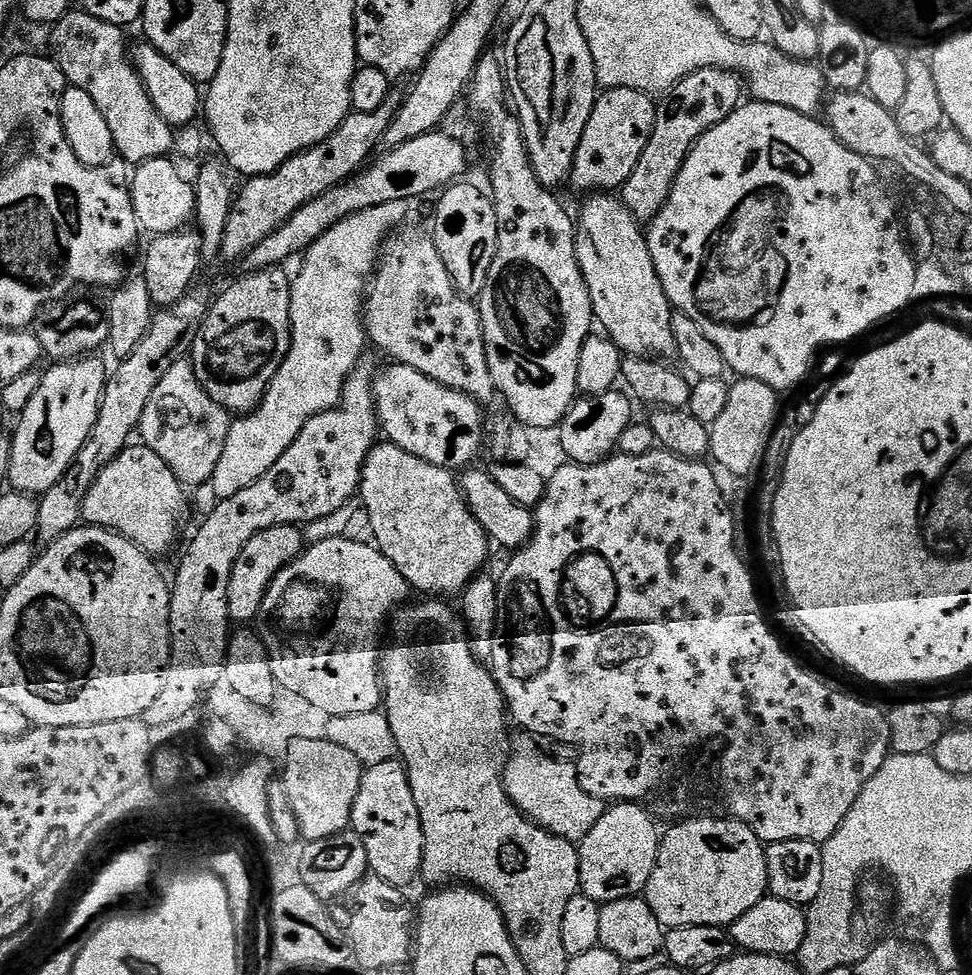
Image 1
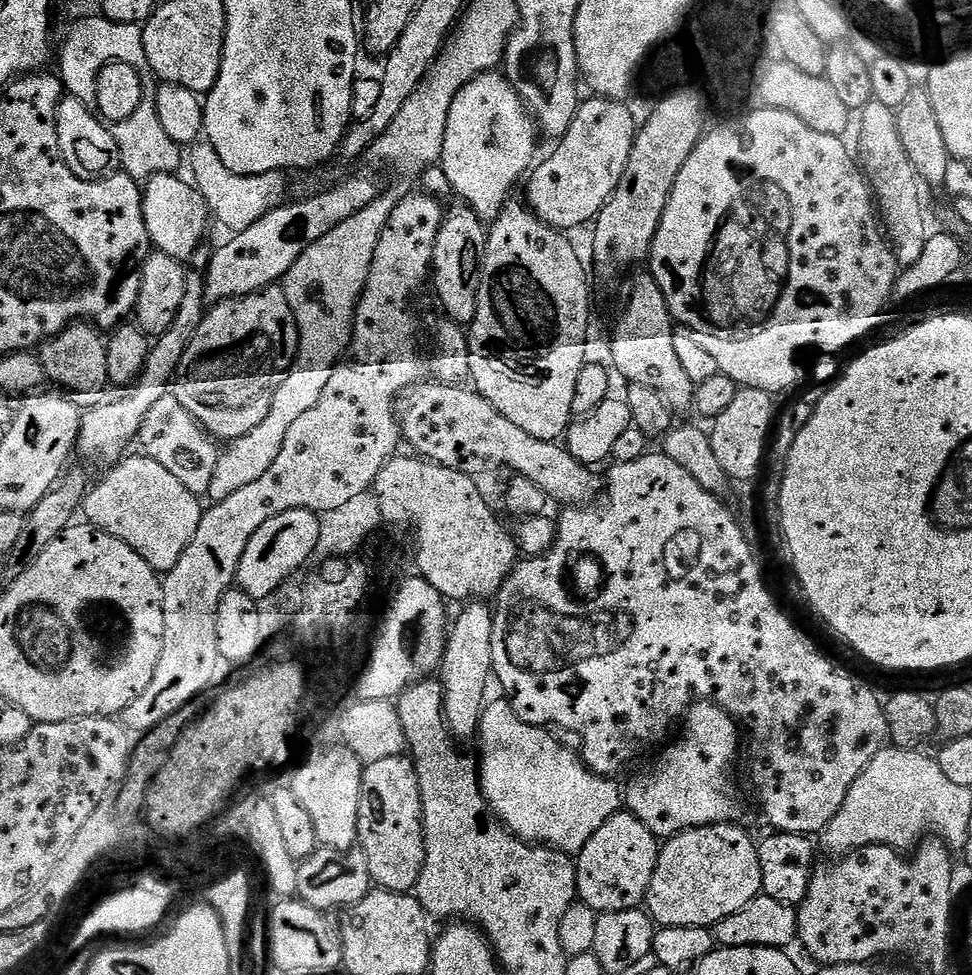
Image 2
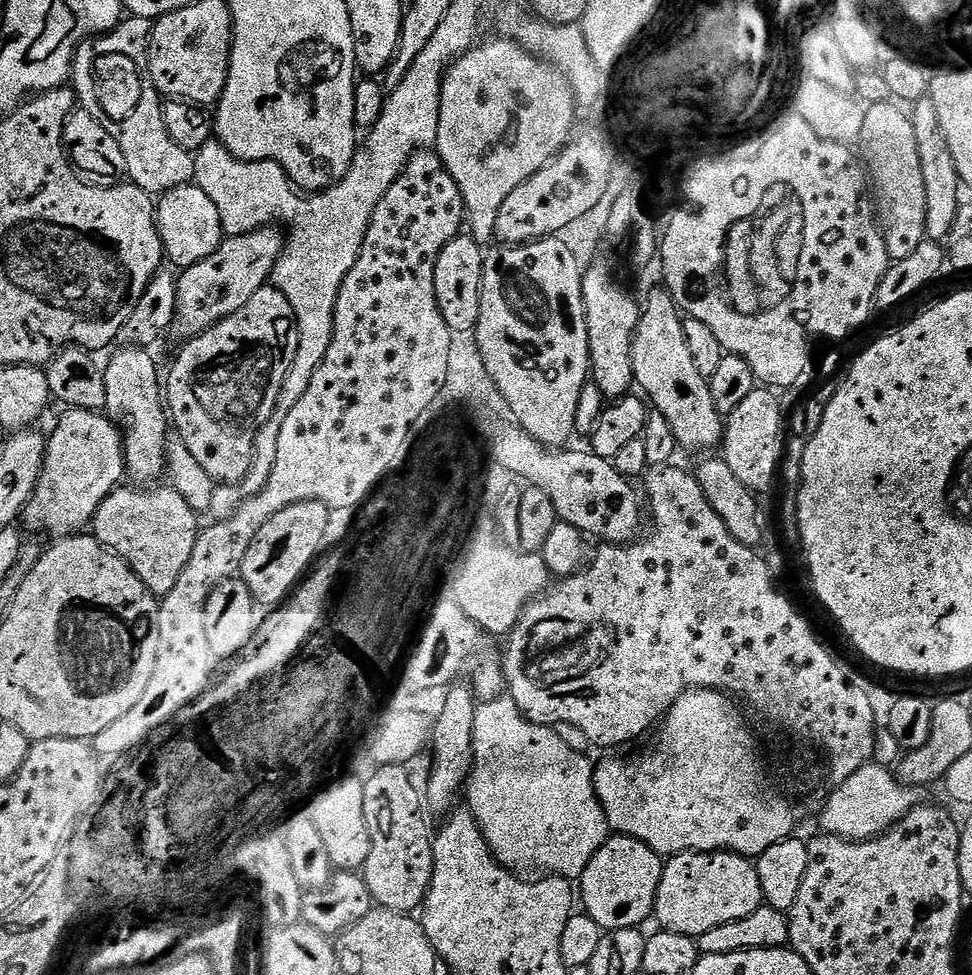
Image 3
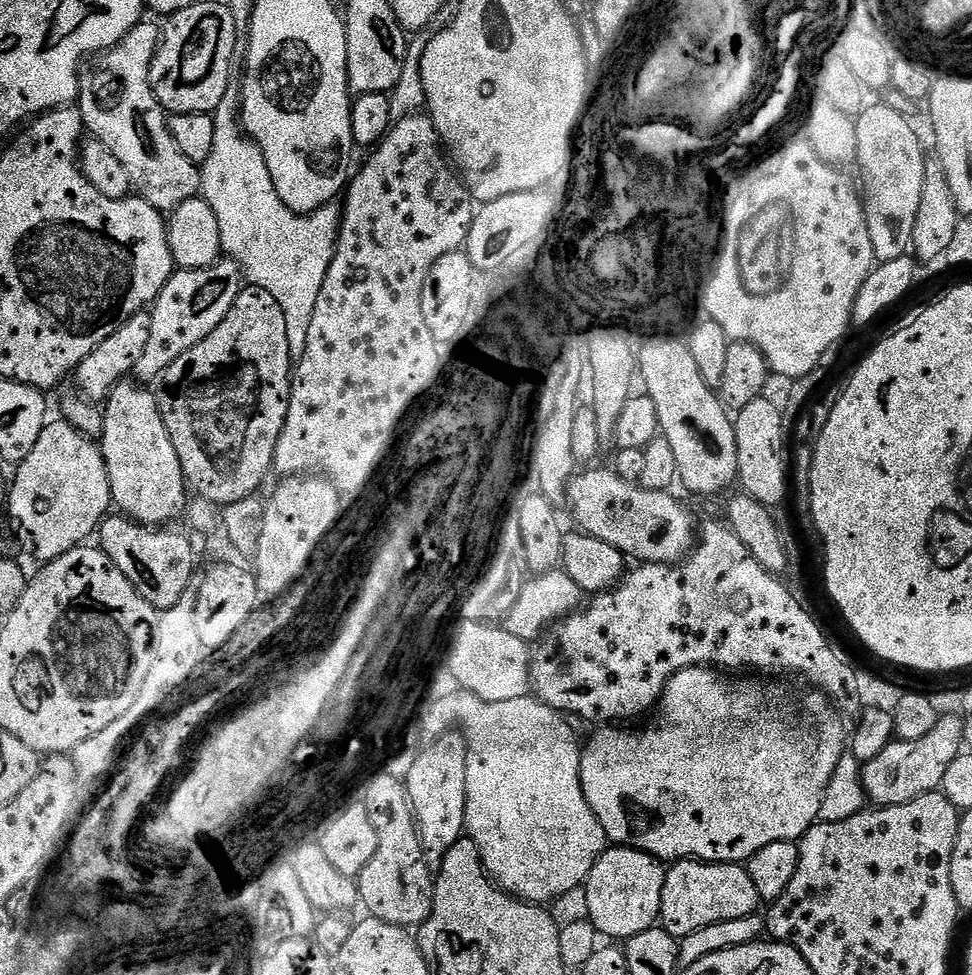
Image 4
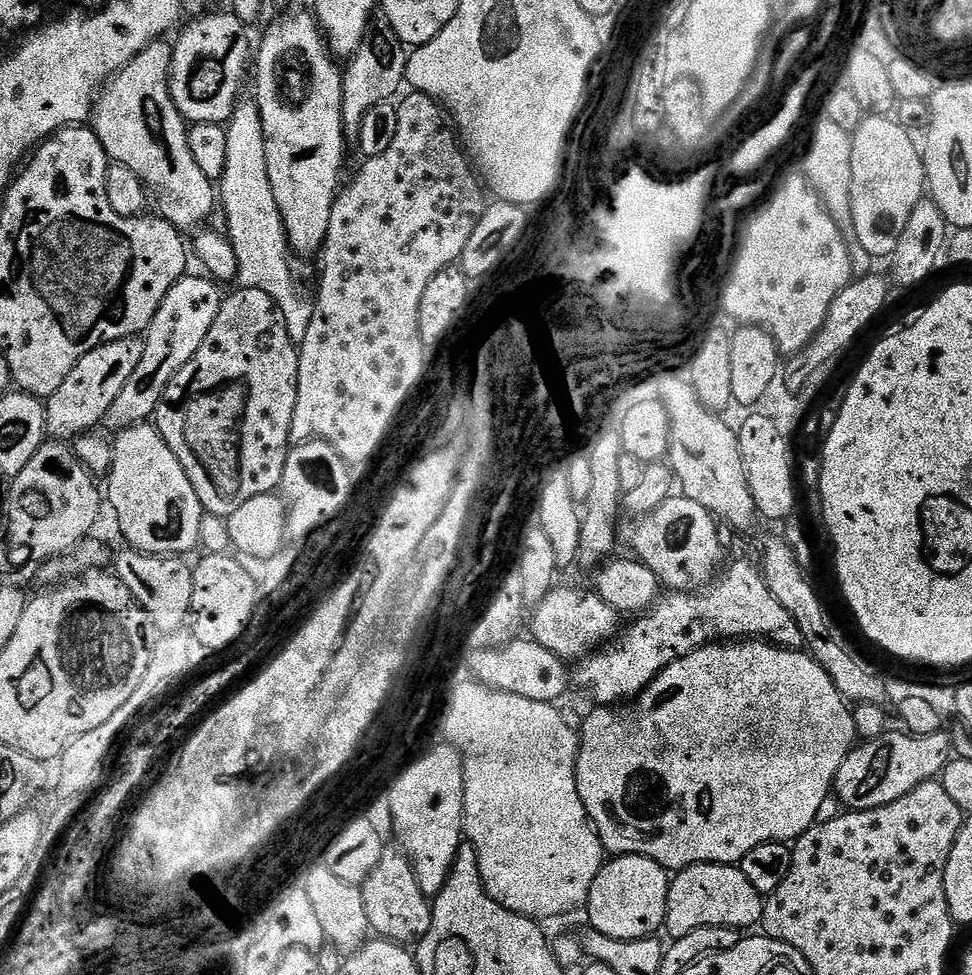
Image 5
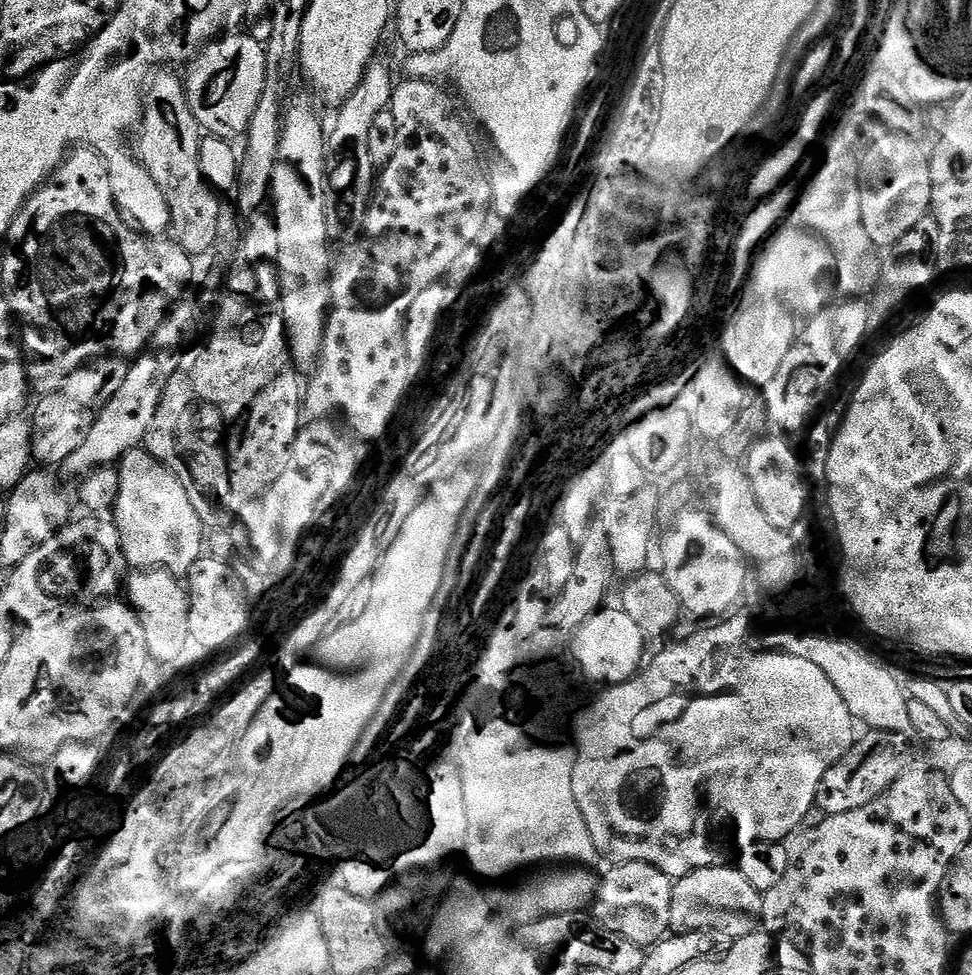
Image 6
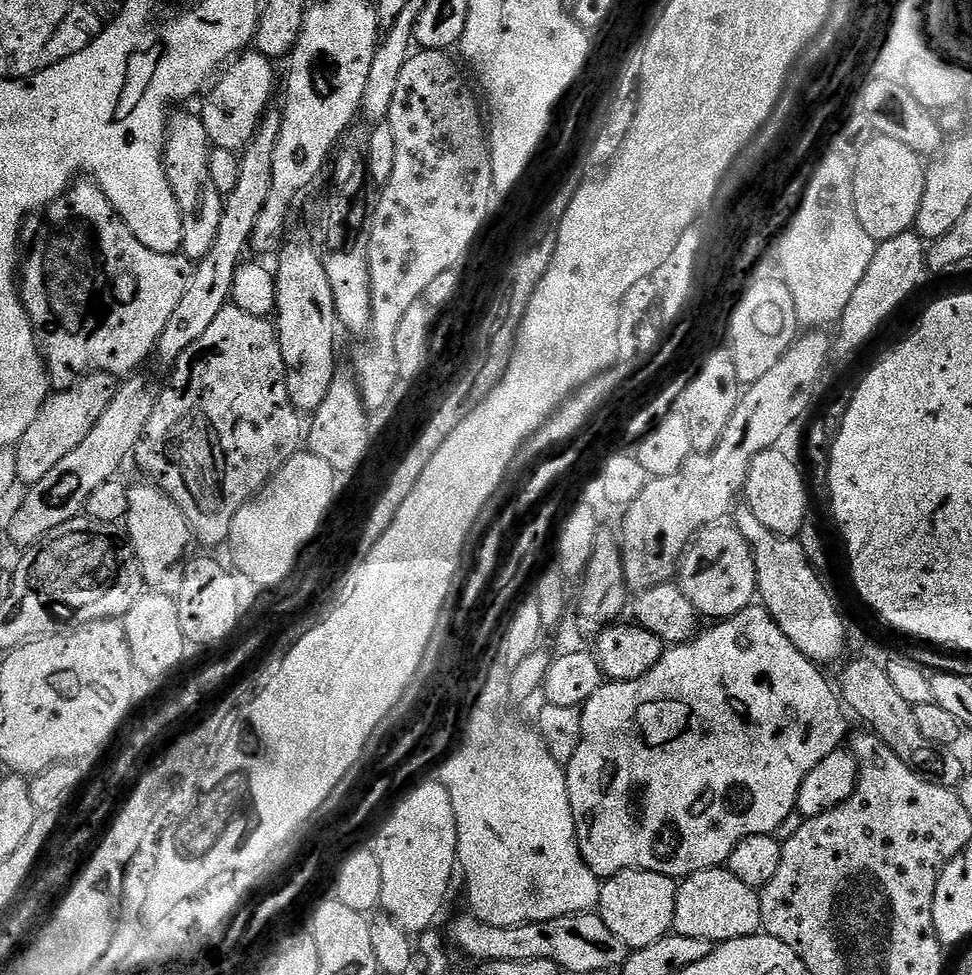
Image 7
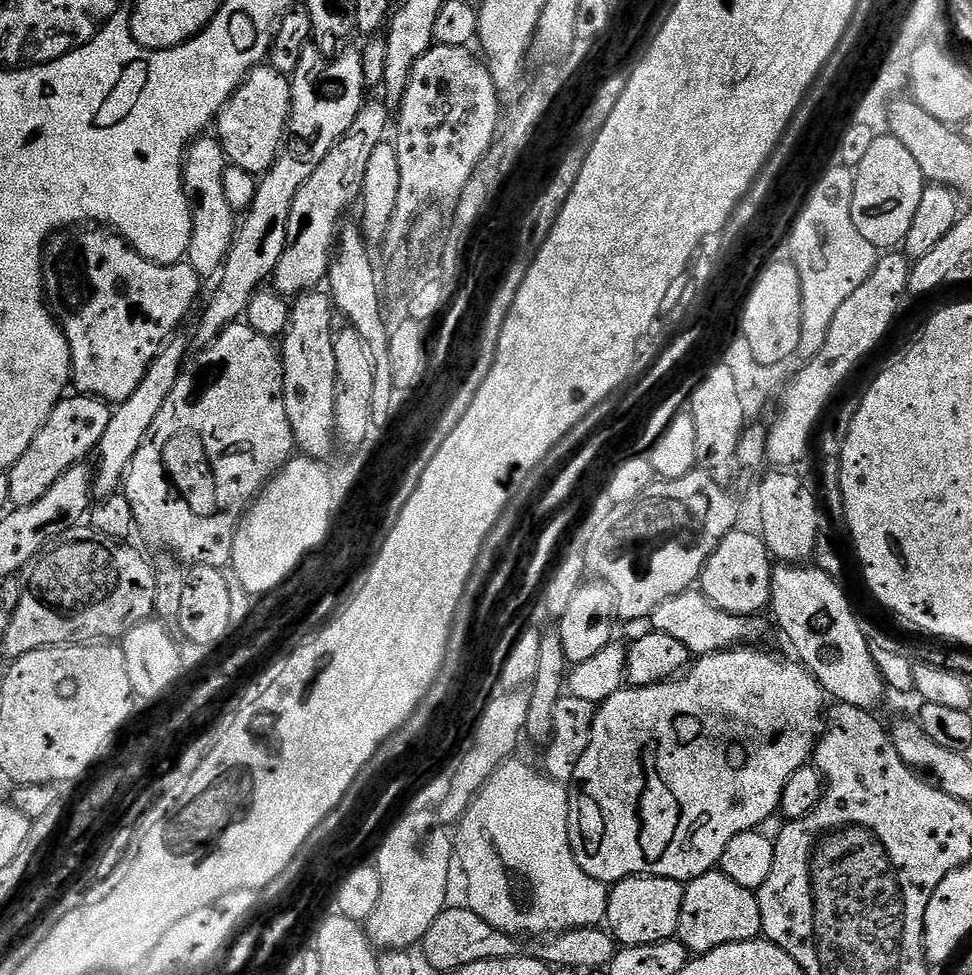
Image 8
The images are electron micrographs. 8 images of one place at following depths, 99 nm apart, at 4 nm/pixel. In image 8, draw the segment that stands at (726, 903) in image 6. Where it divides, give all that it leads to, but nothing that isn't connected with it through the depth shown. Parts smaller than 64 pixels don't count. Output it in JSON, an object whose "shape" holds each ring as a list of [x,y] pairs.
{"shape":[[[713,870],[684,884],[682,914],[678,914],[676,936],[688,947],[689,953],[703,954],[718,946],[757,939],[761,935],[762,914],[757,893],[730,882],[726,874]]]}

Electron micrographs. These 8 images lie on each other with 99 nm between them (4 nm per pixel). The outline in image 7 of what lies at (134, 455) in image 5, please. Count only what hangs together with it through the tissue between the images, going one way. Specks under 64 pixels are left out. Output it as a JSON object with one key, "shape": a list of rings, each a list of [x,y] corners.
{"shape":[[[152,482],[144,483],[148,484],[135,485],[133,483],[128,489],[128,515],[126,517],[128,532],[126,531],[126,539],[138,558],[145,585],[151,591],[161,592],[175,598],[182,590],[182,574],[184,573],[184,565],[190,556],[188,547],[194,544],[194,529],[182,514],[182,510],[178,510],[176,503],[159,486]]]}

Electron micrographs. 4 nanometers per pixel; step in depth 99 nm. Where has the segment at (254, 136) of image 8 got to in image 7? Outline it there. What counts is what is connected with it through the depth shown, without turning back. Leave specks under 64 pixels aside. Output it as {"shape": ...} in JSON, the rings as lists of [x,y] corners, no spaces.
{"shape":[[[248,50],[243,54],[235,57],[219,73],[218,79],[207,89],[204,100],[204,112],[202,111],[202,119],[206,126],[206,134],[209,141],[215,147],[225,148],[234,153],[248,147],[248,143],[254,138],[254,134],[260,125],[260,119],[264,113],[269,111],[272,100],[272,91],[276,88],[276,72],[272,69],[273,61],[262,55],[257,50]]]}

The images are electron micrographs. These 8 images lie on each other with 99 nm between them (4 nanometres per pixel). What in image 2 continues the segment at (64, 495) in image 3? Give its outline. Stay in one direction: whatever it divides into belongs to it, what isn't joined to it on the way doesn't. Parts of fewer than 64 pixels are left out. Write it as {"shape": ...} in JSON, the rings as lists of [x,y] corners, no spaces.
{"shape":[[[201,246],[197,248],[196,253],[190,258],[191,270],[185,271],[186,278],[186,294],[182,294],[182,306],[178,306],[178,314],[174,318],[174,322],[168,327],[161,336],[155,337],[154,343],[148,349],[148,357],[144,363],[144,371],[142,375],[124,392],[124,397],[121,400],[116,400],[113,404],[96,404],[92,409],[85,411],[80,417],[80,437],[76,440],[76,448],[84,456],[93,456],[96,460],[112,460],[108,462],[116,462],[125,455],[128,443],[135,441],[140,434],[140,427],[143,420],[146,418],[147,411],[154,406],[154,402],[165,395],[168,382],[172,375],[175,377],[180,371],[180,363],[188,349],[188,343],[194,338],[194,334],[198,330],[198,326],[204,321],[204,313],[206,311],[206,297],[204,294],[204,273],[207,272],[210,262],[212,261],[213,249],[208,246]]]}

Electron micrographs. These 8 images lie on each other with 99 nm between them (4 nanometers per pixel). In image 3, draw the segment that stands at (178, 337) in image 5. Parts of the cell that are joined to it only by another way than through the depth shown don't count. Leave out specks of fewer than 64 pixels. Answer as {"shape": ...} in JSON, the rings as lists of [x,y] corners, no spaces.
{"shape":[[[265,226],[241,236],[227,237],[210,258],[202,258],[202,262],[183,269],[176,282],[176,313],[172,317],[171,334],[181,336],[181,341],[187,342],[207,328],[213,328],[219,320],[242,310],[242,306],[246,306],[246,302],[250,302],[272,277],[282,247],[279,230],[276,226]]]}

